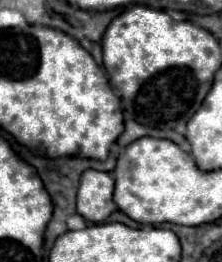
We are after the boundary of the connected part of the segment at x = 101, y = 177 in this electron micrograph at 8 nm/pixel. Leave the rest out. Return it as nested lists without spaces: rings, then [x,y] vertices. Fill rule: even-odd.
[[[87,169],[81,175],[81,185],[77,191],[77,213],[93,223],[105,221],[117,209],[113,189],[115,181],[111,173]]]

